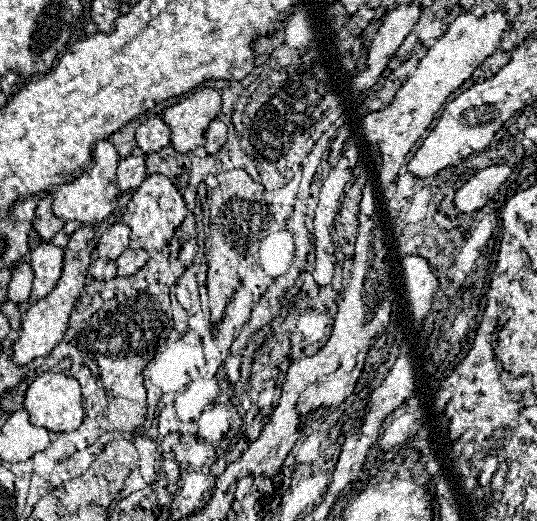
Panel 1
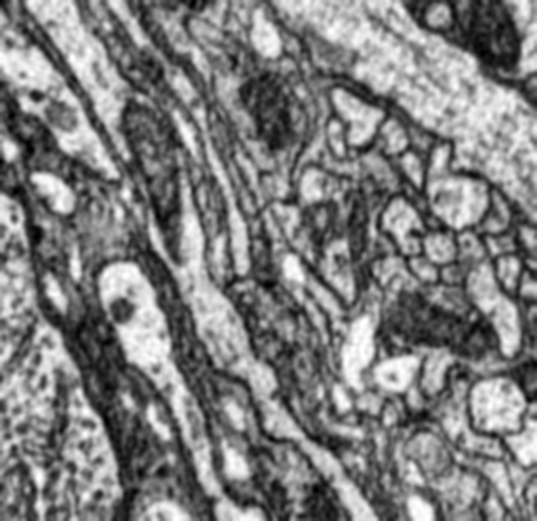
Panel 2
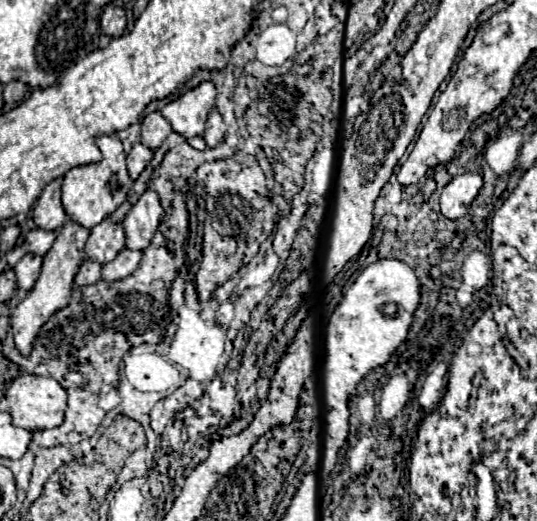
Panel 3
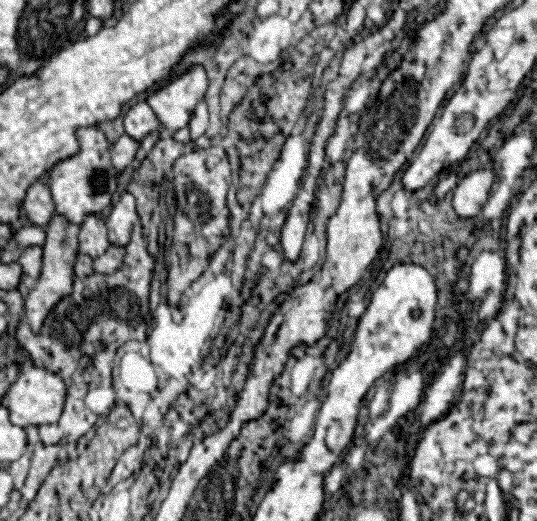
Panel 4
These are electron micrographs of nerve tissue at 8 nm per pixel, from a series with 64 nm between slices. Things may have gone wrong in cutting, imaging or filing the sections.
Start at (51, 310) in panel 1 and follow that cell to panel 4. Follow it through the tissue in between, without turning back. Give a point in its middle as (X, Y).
(56, 283)

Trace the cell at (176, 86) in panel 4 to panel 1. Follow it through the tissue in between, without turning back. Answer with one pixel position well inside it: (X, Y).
(189, 117)

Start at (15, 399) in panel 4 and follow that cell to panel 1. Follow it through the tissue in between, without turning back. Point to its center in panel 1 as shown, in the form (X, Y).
(53, 400)

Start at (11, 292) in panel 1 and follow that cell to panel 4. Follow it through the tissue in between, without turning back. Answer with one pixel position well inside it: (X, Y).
(5, 277)

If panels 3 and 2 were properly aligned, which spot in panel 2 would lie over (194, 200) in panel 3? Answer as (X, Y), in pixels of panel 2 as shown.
(361, 207)

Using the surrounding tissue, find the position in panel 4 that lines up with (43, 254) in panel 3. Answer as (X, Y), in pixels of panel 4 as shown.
(43, 251)

